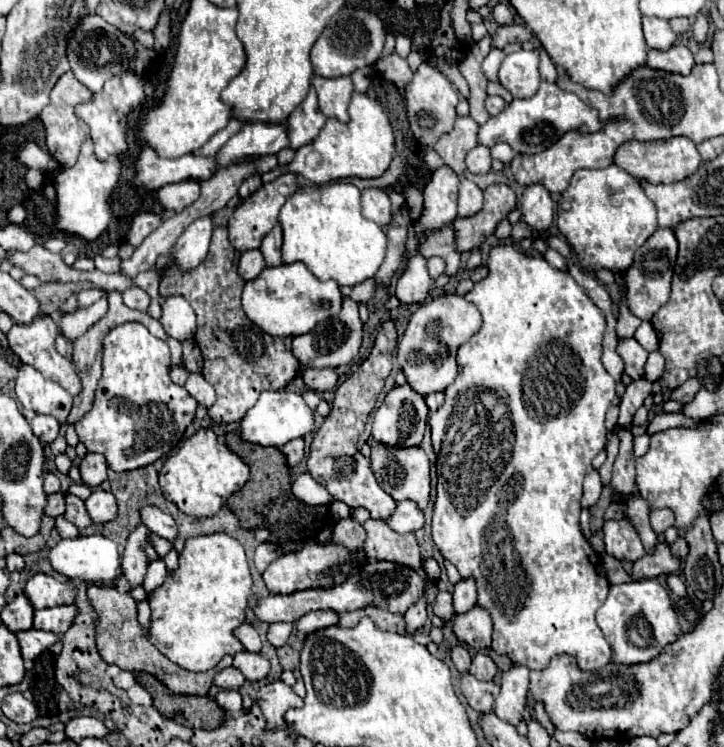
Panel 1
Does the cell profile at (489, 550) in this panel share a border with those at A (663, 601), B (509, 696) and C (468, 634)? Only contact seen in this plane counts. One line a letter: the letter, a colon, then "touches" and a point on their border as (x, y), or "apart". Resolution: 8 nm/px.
A: touches (600, 627)
B: touches (522, 665)
C: touches (491, 621)

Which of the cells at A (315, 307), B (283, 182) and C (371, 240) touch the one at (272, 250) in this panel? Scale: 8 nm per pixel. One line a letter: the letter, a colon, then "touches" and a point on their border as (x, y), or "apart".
A: touches (274, 265)
B: touches (267, 233)
C: touches (282, 242)

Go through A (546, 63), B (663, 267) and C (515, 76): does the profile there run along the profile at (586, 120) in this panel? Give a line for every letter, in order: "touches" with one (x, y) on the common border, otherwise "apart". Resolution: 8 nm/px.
A: touches (547, 80)
B: apart
C: touches (532, 95)

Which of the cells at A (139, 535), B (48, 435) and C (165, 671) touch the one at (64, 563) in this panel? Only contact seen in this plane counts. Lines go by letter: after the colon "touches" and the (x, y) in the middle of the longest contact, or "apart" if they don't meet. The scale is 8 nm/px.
A: touches (120, 565)
B: apart
C: touches (102, 585)

